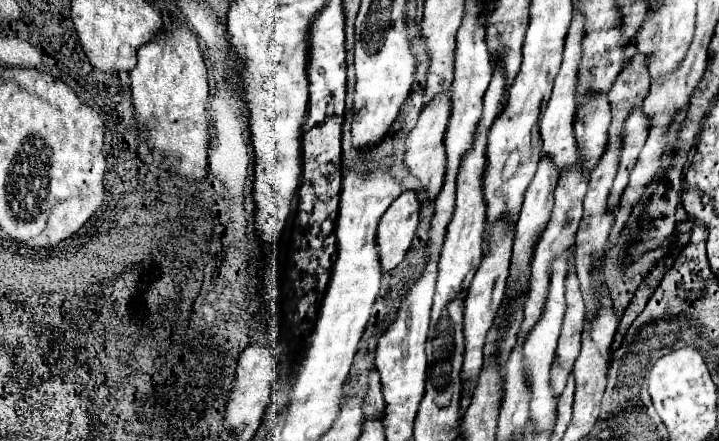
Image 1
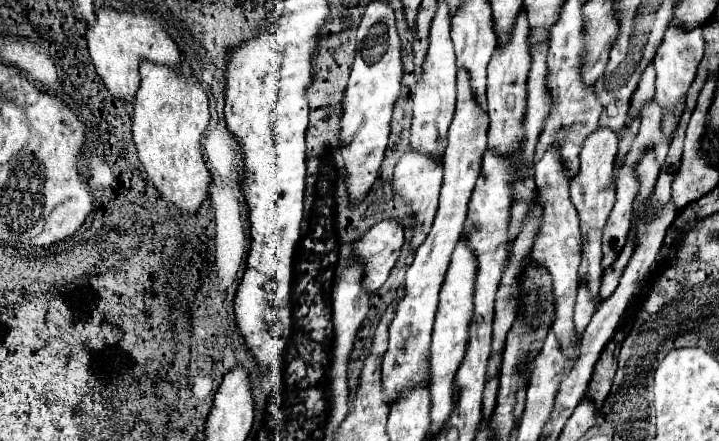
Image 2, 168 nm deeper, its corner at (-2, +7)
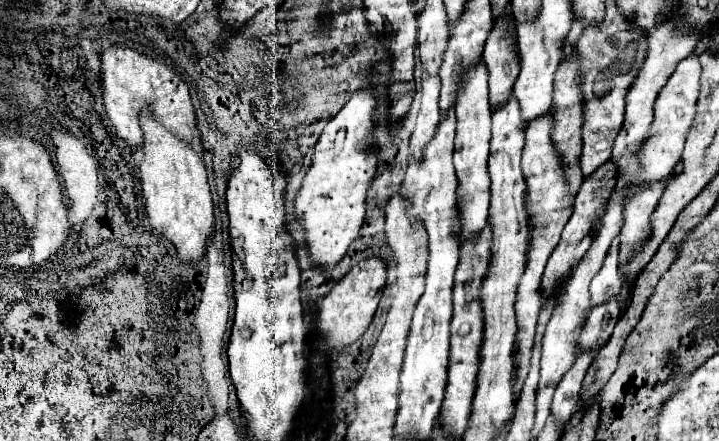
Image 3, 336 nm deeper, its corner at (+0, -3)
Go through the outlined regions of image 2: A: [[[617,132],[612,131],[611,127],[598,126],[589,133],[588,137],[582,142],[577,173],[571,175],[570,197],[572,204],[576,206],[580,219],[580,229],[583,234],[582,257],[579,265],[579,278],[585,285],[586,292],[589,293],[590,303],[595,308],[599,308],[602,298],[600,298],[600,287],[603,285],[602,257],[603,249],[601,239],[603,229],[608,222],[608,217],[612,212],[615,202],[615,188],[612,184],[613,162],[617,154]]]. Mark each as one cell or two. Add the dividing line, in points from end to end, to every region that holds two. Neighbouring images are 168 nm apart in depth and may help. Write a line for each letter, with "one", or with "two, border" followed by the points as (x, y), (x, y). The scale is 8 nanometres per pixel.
A: one

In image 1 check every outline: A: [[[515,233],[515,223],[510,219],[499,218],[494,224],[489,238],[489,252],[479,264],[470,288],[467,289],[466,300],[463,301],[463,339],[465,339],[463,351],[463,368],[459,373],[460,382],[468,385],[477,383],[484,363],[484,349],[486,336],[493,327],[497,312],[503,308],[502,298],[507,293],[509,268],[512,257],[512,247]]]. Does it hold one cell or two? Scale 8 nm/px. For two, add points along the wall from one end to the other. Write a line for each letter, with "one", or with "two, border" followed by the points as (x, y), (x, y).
A: one

